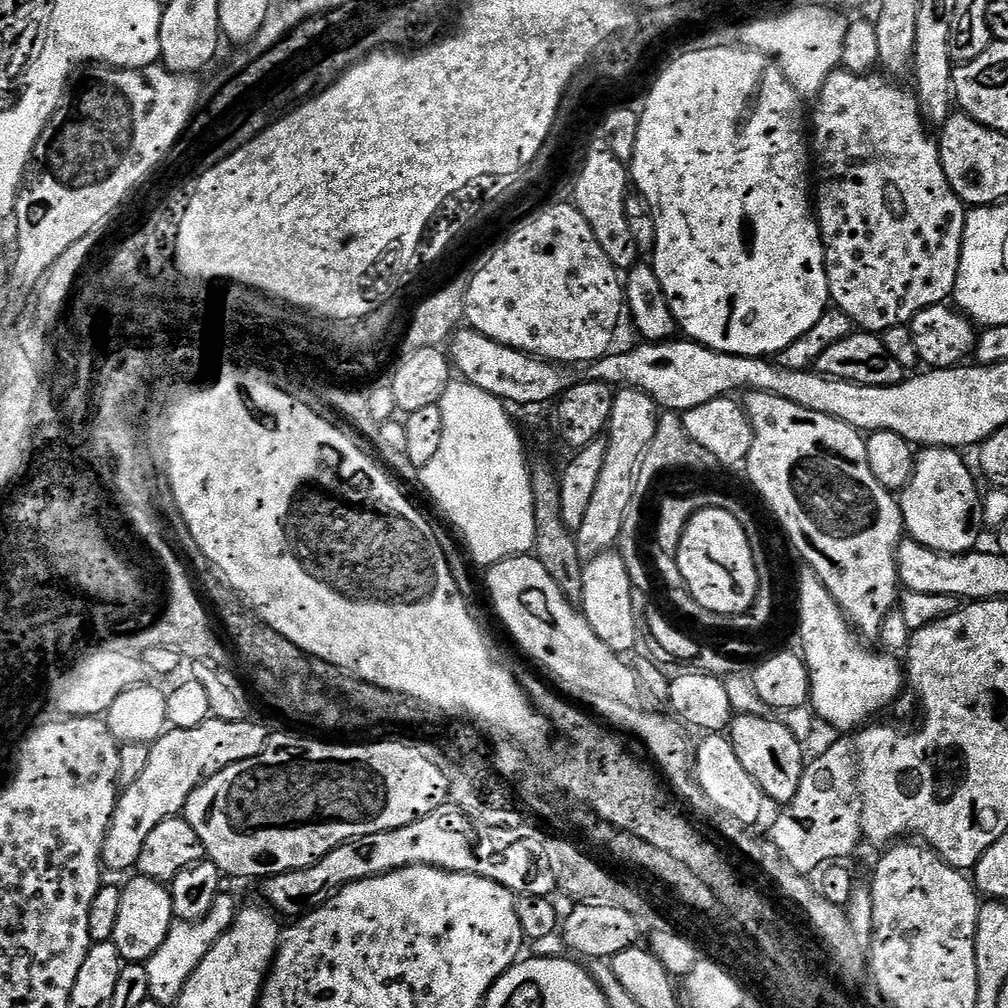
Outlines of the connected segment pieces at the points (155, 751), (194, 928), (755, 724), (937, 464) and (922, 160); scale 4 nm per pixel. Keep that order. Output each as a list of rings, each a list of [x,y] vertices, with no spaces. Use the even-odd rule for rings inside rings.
[[[209,718],[193,728],[172,728],[165,731],[159,740],[149,747],[146,770],[130,787],[119,793],[112,824],[102,846],[100,855],[103,867],[112,872],[135,869],[136,859],[142,854],[150,830],[158,822],[179,817],[184,811],[184,803],[194,794],[203,780],[226,770],[234,762],[254,758],[264,749],[270,732],[260,724],[252,724],[251,719],[226,722]]]
[[[221,894],[217,896],[214,906],[204,917],[194,922],[185,920],[173,923],[170,934],[166,934],[166,942],[154,950],[154,954],[144,964],[146,975],[150,977],[150,998],[162,1006],[175,1005],[176,999],[182,994],[190,974],[198,970],[202,958],[210,954],[214,942],[222,938],[222,934],[227,932],[232,926],[232,921],[236,919],[238,903],[232,896]]]
[[[743,714],[733,715],[730,725],[730,739],[734,746],[734,754],[742,761],[742,766],[754,782],[764,791],[769,801],[777,800],[777,805],[783,806],[798,794],[798,782],[802,782],[806,755],[805,745],[786,726],[774,722],[771,716],[758,718]]]
[[[926,448],[916,452],[916,465],[907,486],[900,489],[900,513],[904,519],[905,533],[935,552],[947,556],[957,556],[963,552],[971,552],[980,540],[980,528],[984,524],[981,508],[982,492],[976,489],[977,477],[969,470],[964,456],[955,448]]]
[[[837,70],[830,74],[830,78],[826,78],[819,96],[814,100],[816,109],[813,112],[811,109],[810,112],[810,148],[814,153],[814,215],[820,225],[820,240],[824,244],[828,295],[831,303],[839,311],[845,312],[857,329],[873,334],[882,334],[899,324],[911,325],[912,319],[922,310],[945,303],[955,293],[964,241],[966,205],[958,198],[958,194],[954,194],[950,182],[946,182],[946,170],[942,170],[940,161],[940,145],[933,133],[931,136],[927,132],[929,129],[926,127],[924,114],[920,111],[919,99],[909,89],[908,93],[896,84],[899,83],[889,82],[880,74],[859,76]]]

